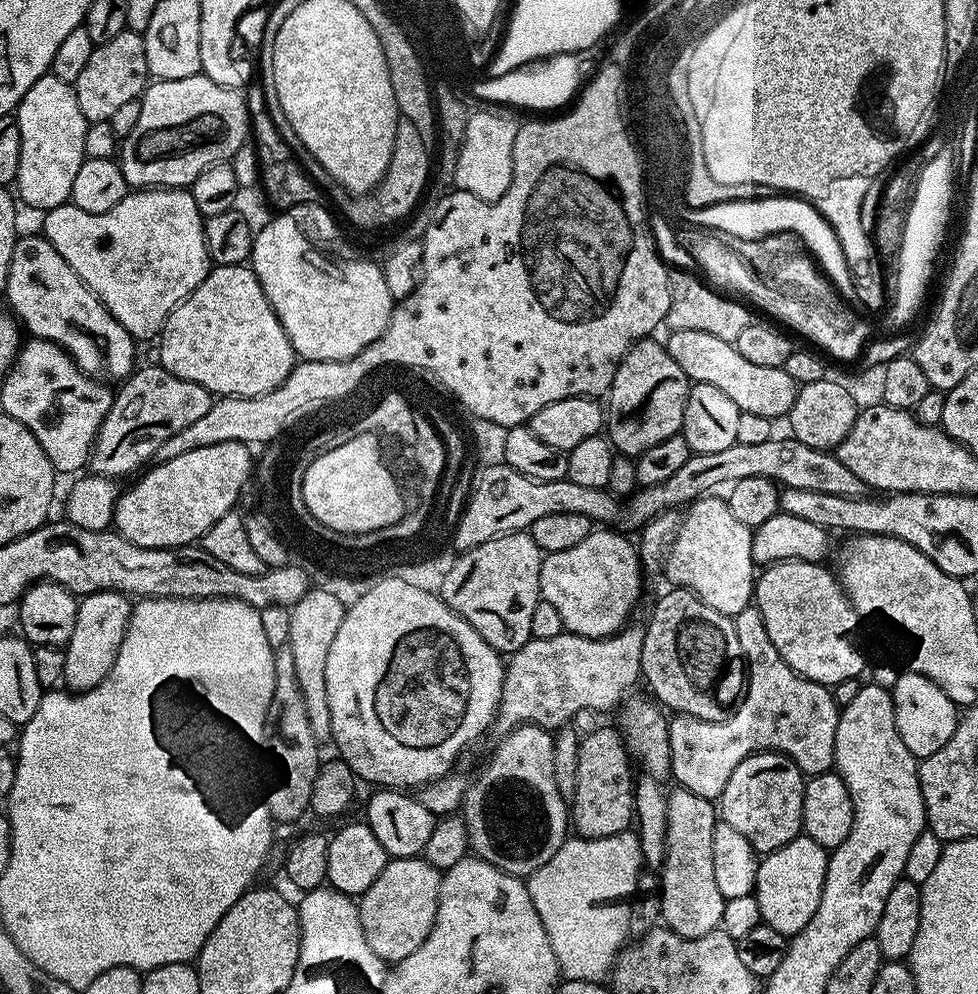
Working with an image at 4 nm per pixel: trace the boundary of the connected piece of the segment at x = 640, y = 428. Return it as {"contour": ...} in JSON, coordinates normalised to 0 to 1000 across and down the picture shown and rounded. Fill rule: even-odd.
{"contour":[[[671,340],[651,342],[634,361],[628,384],[620,395],[620,438],[633,458],[655,459],[665,449],[681,445],[699,430],[706,383]]]}

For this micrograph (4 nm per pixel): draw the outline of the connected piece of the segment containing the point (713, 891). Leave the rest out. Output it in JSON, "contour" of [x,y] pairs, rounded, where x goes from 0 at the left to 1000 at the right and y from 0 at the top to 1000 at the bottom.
{"contour":[[[692,792],[683,797],[683,838],[681,839],[681,863],[679,864],[679,871],[673,881],[673,892],[675,895],[675,902],[677,903],[677,926],[682,933],[686,934],[688,938],[697,940],[701,944],[718,944],[718,940],[726,940],[736,934],[736,925],[738,924],[738,915],[740,914],[740,904],[738,898],[734,896],[734,890],[730,887],[730,835],[734,828],[734,813],[729,806],[718,803],[714,799],[710,799],[706,795]]]}

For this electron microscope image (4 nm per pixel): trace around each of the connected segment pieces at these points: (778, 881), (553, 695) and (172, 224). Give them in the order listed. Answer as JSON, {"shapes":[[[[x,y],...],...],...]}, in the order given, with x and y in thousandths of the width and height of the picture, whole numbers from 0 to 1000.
{"shapes":[[[[821,839],[813,841],[804,851],[784,858],[775,871],[773,896],[779,911],[779,927],[807,944],[815,942],[824,928],[832,924],[845,887],[848,858],[836,847]]],[[[649,626],[643,627],[626,640],[617,640],[613,644],[589,640],[580,634],[571,638],[571,642],[543,642],[531,654],[522,657],[516,669],[514,698],[511,714],[504,725],[504,737],[516,740],[534,728],[542,727],[565,735],[584,727],[584,723],[595,714],[618,716],[627,711],[628,714],[639,703],[638,698],[655,683],[657,649],[658,633]]],[[[152,189],[150,191],[135,191],[131,196],[125,199],[125,203],[121,203],[121,207],[117,207],[117,211],[108,211],[104,215],[92,215],[88,211],[80,211],[80,207],[76,207],[73,203],[59,207],[58,209],[48,210],[44,214],[45,229],[43,235],[55,247],[55,252],[59,252],[59,256],[63,256],[63,260],[67,260],[67,264],[76,272],[76,276],[80,276],[80,280],[84,280],[84,284],[90,291],[94,293],[99,300],[108,308],[108,312],[112,312],[112,316],[121,324],[125,324],[125,328],[129,328],[129,332],[134,336],[136,342],[146,344],[146,342],[158,343],[164,337],[164,333],[168,331],[168,325],[181,308],[192,299],[200,289],[209,283],[215,273],[215,263],[213,261],[213,253],[211,252],[211,239],[209,238],[210,218],[204,216],[202,207],[198,207],[198,199],[195,192],[187,189]]]]}

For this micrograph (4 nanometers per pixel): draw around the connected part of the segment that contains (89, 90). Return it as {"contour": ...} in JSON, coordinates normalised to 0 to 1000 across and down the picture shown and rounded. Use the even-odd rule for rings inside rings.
{"contour":[[[128,30],[121,34],[121,38],[112,38],[112,42],[95,47],[92,62],[88,62],[88,67],[84,69],[84,74],[80,74],[76,86],[80,111],[84,111],[91,125],[99,125],[105,121],[113,123],[118,113],[128,103],[140,100],[152,84],[146,35]]]}

